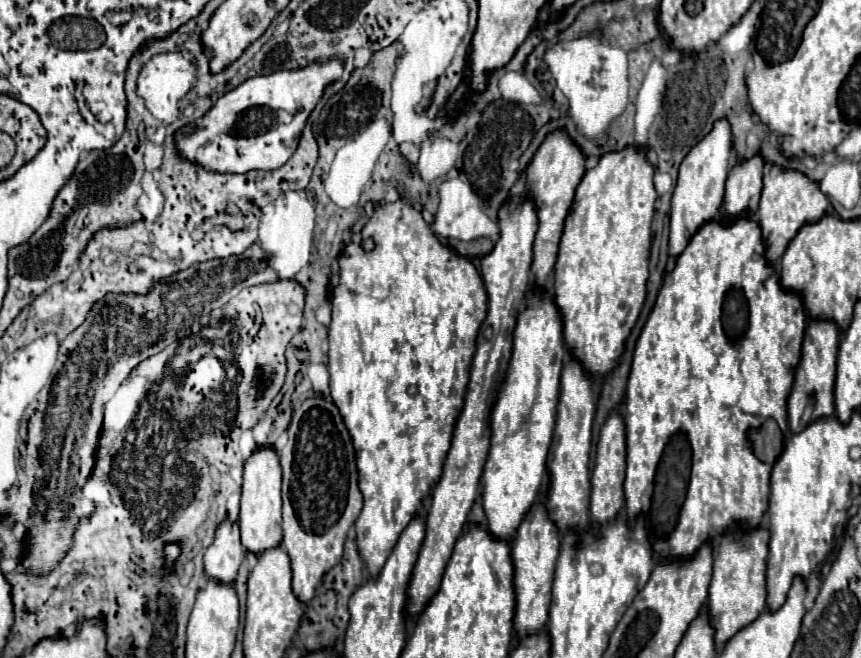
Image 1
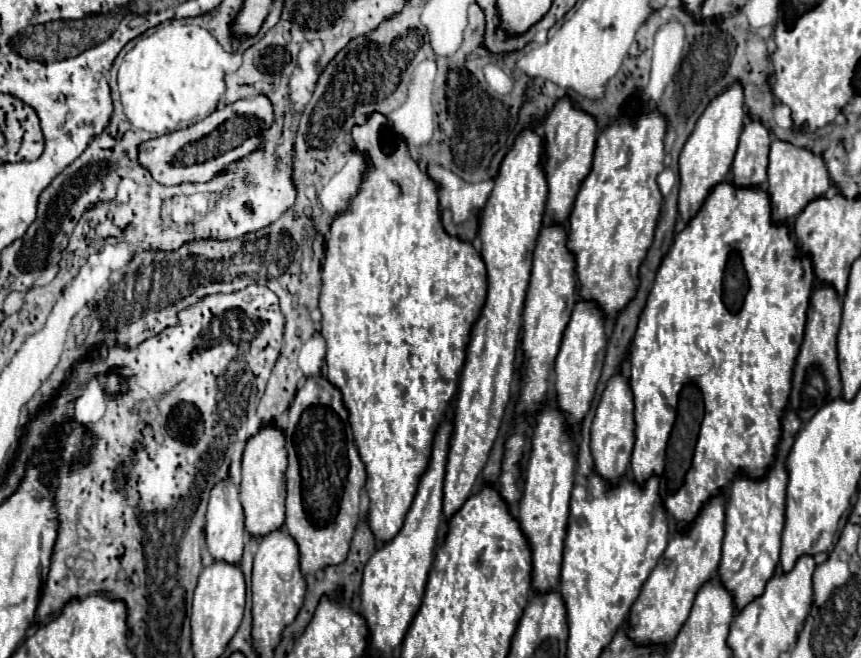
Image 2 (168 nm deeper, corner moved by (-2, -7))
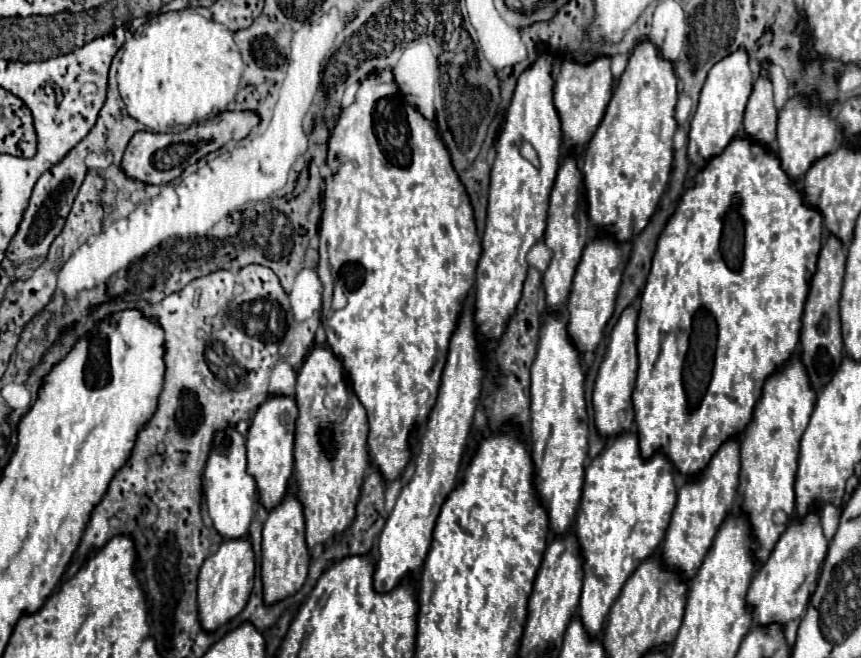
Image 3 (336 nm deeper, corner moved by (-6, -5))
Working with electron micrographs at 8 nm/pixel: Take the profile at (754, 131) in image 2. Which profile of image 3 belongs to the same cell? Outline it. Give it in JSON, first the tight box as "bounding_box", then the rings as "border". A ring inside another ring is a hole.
{"bounding_box":[745,70,777,146],"border":[[[761,70],[753,92],[749,96],[745,108],[745,134],[753,140],[771,146],[775,142],[775,126],[777,126],[777,108],[773,104],[773,84],[769,70]]]}

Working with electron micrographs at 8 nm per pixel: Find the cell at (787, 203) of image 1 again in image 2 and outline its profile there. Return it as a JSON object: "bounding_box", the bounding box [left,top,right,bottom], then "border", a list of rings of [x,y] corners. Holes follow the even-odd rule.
{"bounding_box":[767,140,831,224],"border":[[[779,140],[771,142],[767,176],[769,176],[767,192],[771,198],[771,216],[775,224],[785,224],[789,220],[795,220],[799,216],[799,210],[803,210],[803,206],[807,206],[811,198],[825,198],[831,186],[821,156],[815,156],[805,148],[797,148]]]}

